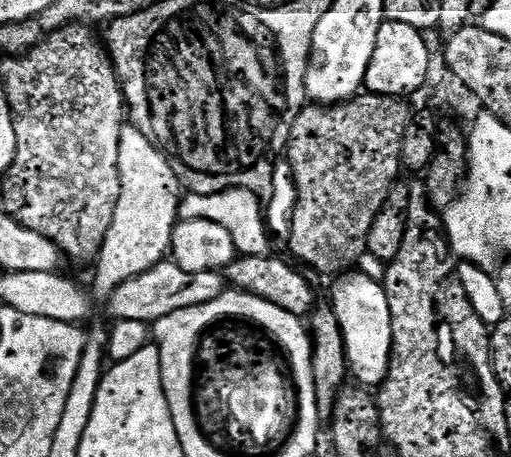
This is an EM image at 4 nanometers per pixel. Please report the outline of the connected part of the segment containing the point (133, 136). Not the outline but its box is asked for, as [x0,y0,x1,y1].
[94,124,184,295]

